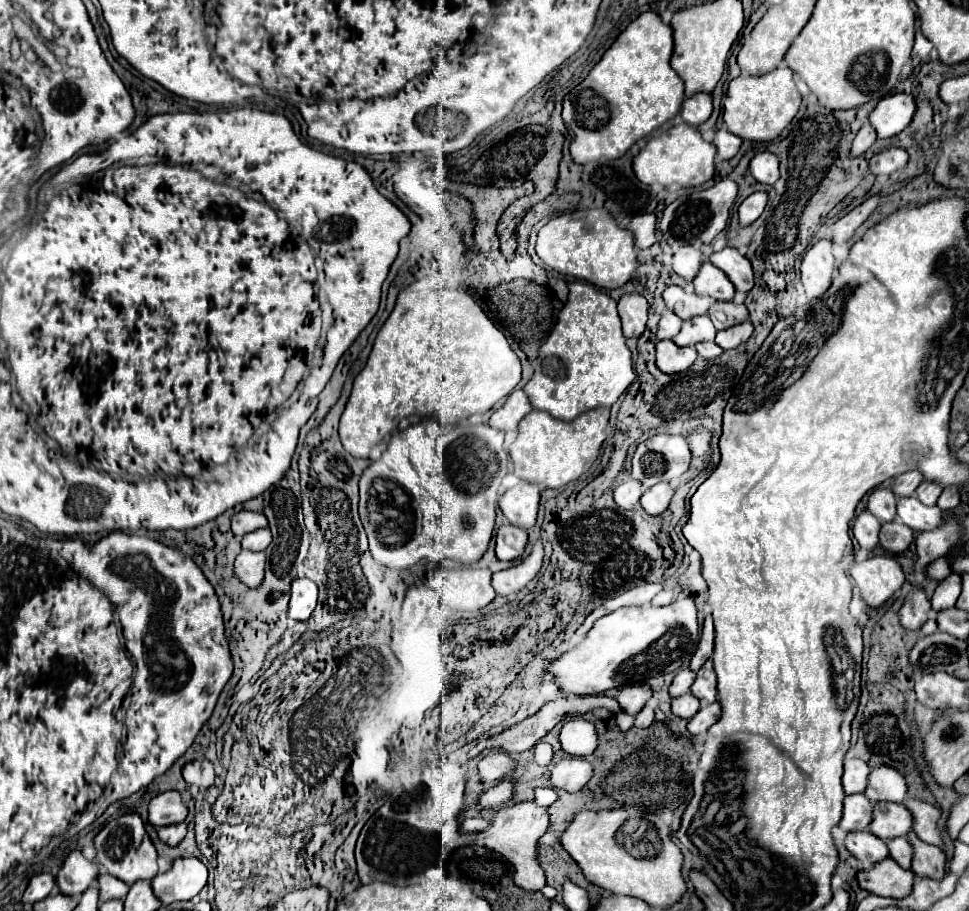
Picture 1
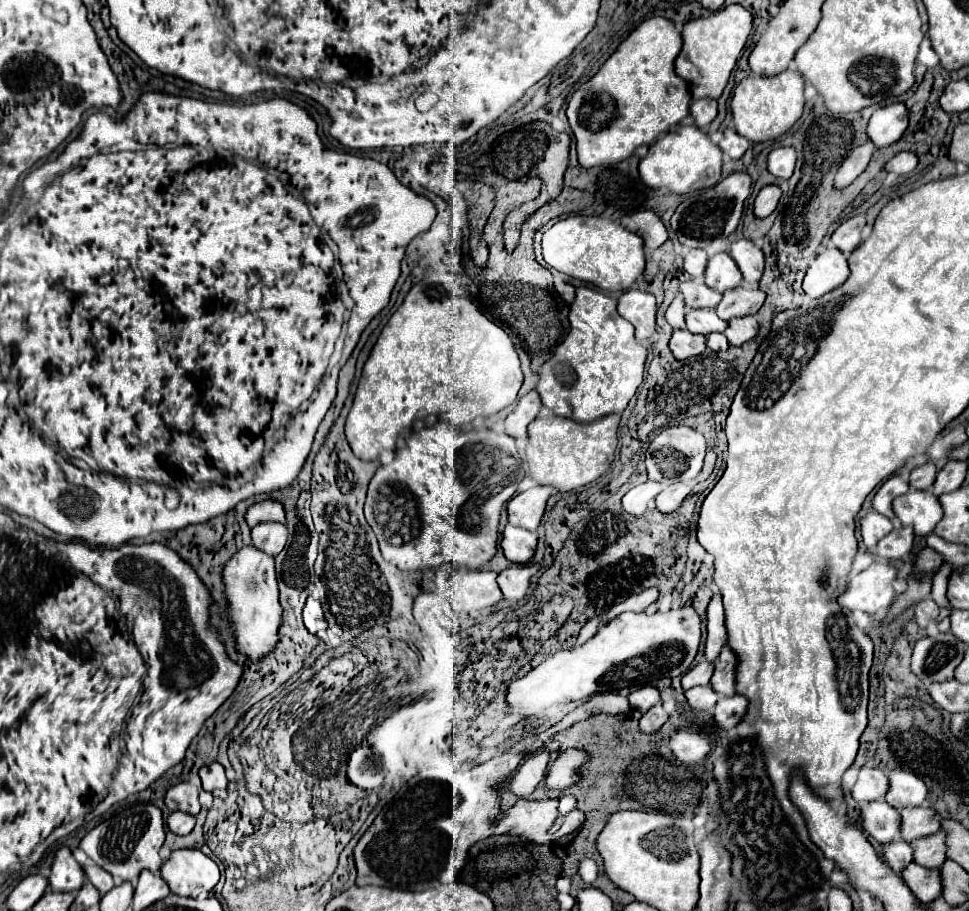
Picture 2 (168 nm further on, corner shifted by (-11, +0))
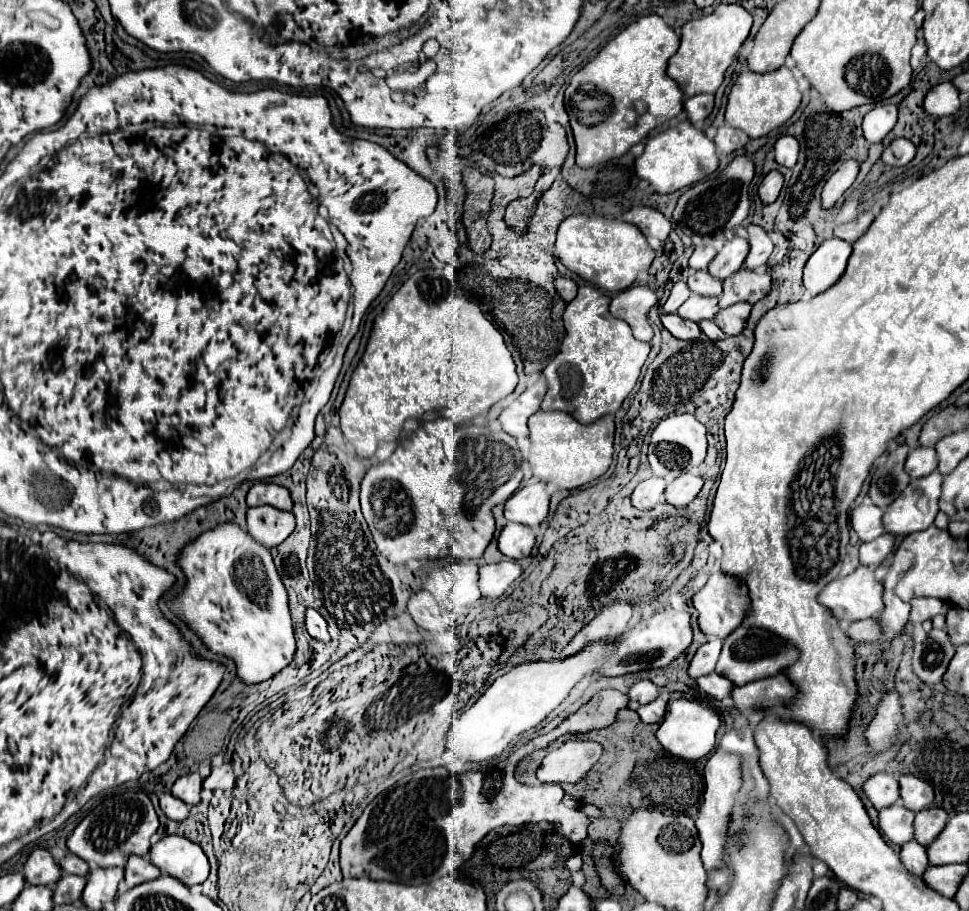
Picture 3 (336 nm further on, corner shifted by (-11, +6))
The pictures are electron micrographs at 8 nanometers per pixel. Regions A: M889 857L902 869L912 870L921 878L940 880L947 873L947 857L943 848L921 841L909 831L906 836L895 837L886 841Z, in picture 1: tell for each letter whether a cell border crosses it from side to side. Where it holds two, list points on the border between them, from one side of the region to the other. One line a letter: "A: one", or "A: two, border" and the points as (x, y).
A: two, border (906, 836), (912, 848), (911, 869)

